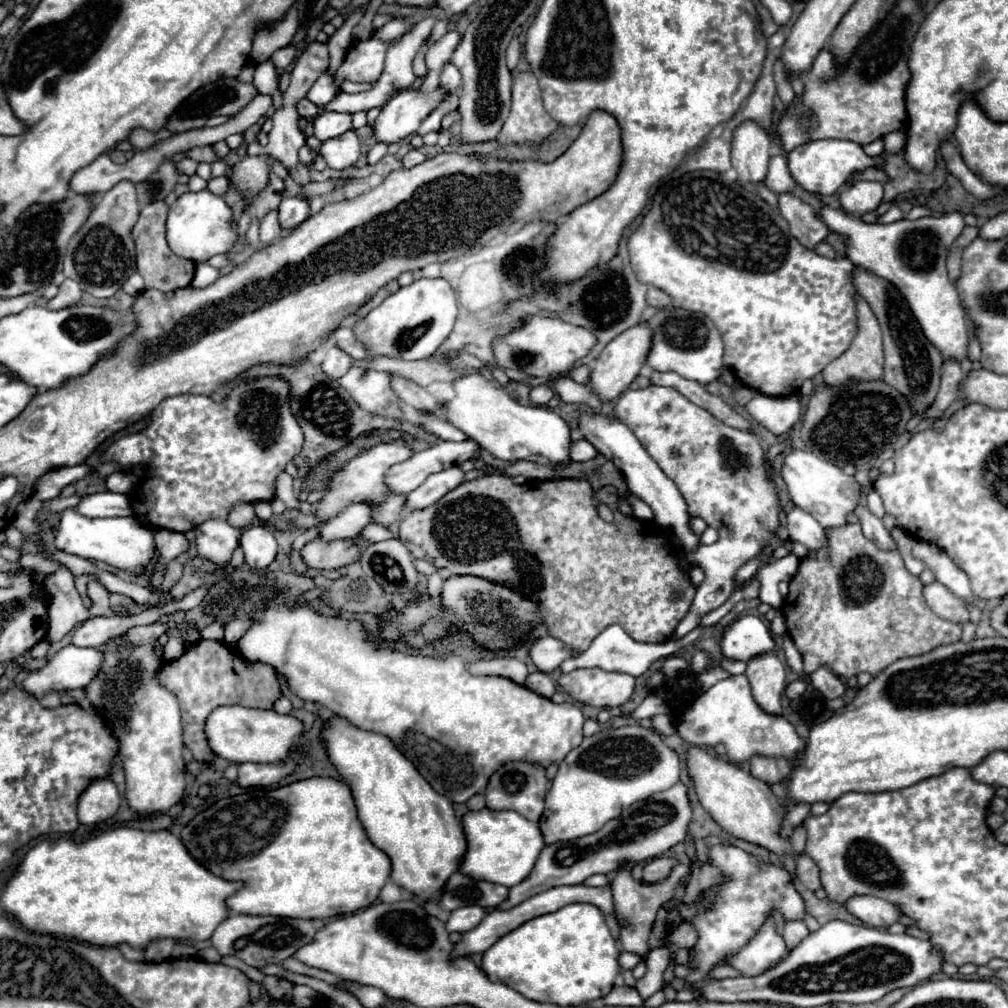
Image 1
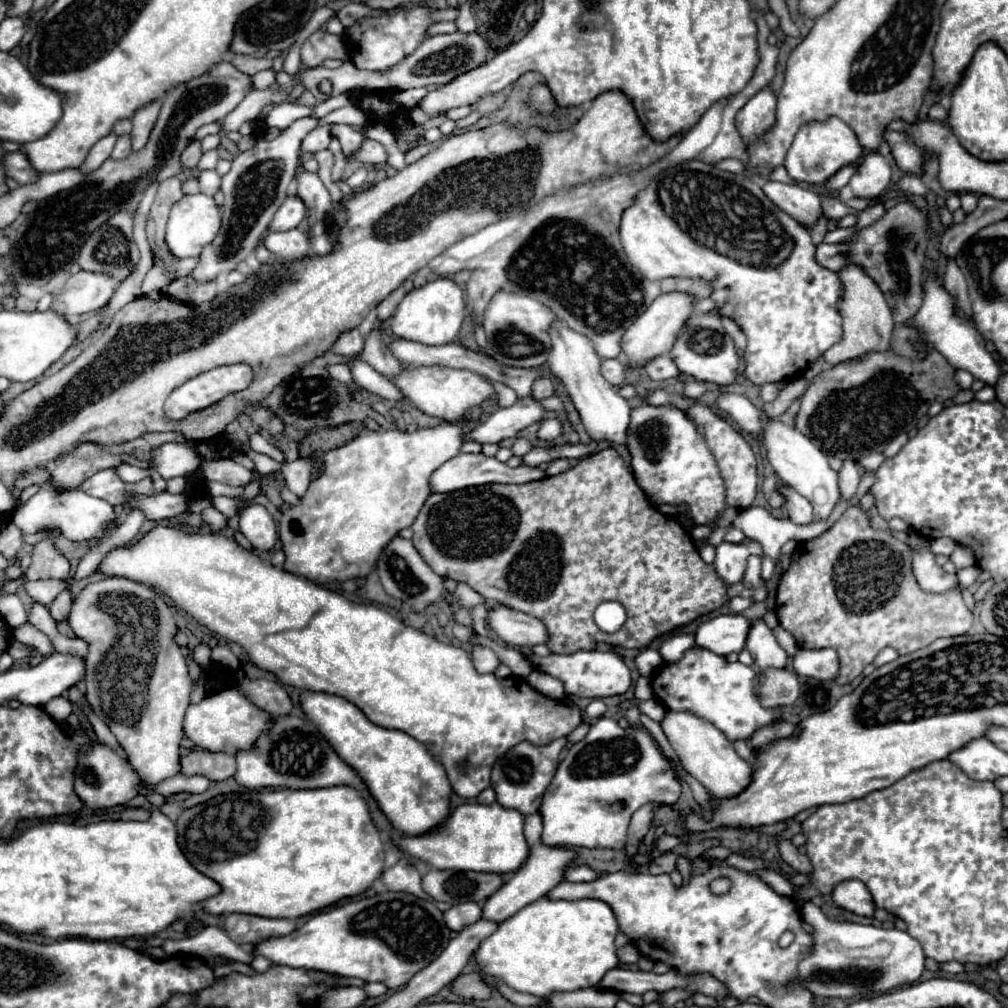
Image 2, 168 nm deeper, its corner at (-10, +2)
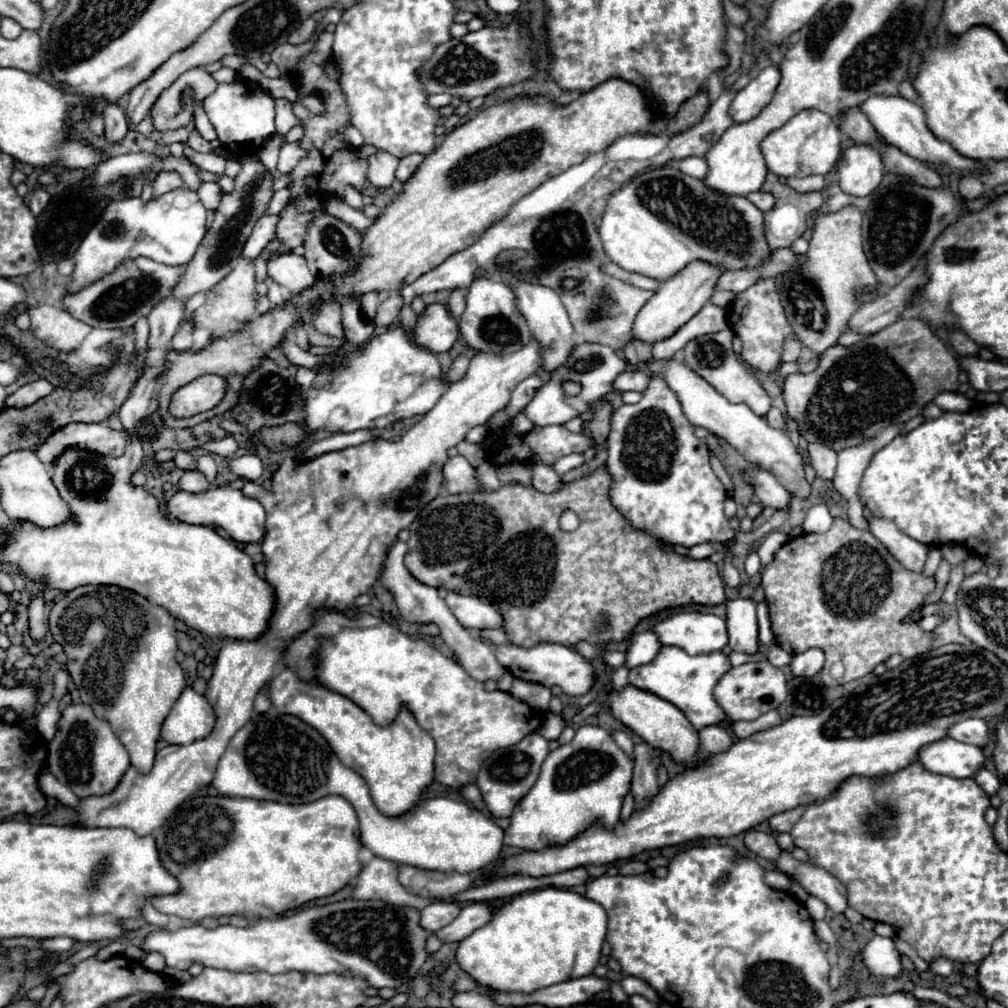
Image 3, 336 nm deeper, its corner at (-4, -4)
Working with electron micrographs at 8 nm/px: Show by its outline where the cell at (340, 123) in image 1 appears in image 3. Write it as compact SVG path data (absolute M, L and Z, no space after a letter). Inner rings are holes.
M291 142L291 144L283 146L281 152L279 152L277 170L279 170L281 174L289 174L289 172L297 166L297 162L301 160L301 156L305 156L305 152L301 152L301 148L297 146L297 142Z

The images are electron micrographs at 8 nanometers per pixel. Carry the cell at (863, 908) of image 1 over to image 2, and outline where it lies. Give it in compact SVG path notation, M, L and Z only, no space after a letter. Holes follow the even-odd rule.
M851 880L851 882L841 882L835 890L833 890L833 900L837 906L855 912L857 916L867 916L871 918L875 914L875 902L871 892L867 890L867 886L859 880Z

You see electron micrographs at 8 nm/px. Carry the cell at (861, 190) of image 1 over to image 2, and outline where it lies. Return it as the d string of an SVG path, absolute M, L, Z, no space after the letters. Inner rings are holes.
M871 154L863 158L857 174L849 180L849 188L857 198L879 198L891 184L891 168L881 154Z

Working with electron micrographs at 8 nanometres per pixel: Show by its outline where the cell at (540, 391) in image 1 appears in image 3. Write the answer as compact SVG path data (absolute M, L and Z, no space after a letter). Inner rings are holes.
M533 374L533 376L529 376L529 378L525 378L523 382L519 382L517 384L517 388L513 390L513 394L511 394L511 402L507 404L507 414L513 418L515 414L519 414L531 400L533 400L533 396L535 396L535 392L537 392L537 388L541 388L541 384L543 384L543 380L537 376L537 374Z

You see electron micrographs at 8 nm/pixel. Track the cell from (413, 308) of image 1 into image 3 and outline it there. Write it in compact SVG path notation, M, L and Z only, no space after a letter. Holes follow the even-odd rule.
M443 304L427 306L425 314L417 318L415 340L431 352L447 352L459 338L457 320L451 318Z

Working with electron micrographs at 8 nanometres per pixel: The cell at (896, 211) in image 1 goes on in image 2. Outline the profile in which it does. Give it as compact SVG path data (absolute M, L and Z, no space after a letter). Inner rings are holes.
M855 227L839 228L828 231L823 240L824 243L838 243L850 237L856 231Z

